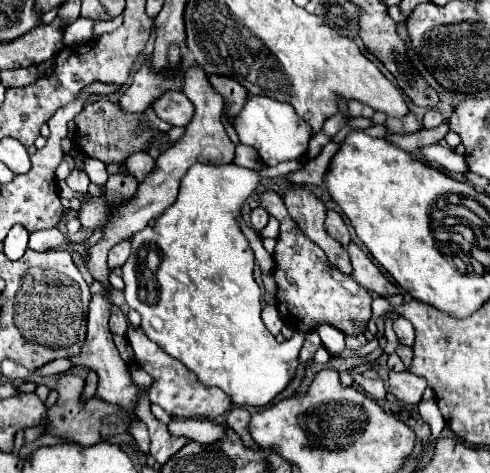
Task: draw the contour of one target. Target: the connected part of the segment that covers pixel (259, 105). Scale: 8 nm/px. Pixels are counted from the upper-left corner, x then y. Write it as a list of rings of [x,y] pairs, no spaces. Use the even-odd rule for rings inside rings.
[[[249,96],[247,104],[243,106],[243,110],[239,112],[239,116],[235,118],[235,132],[239,134],[239,142],[255,148],[259,152],[259,158],[265,166],[277,166],[279,162],[287,162],[287,160],[295,160],[301,158],[307,152],[307,142],[311,138],[311,128],[309,124],[297,116],[297,112],[291,108],[291,104],[287,102],[277,102],[271,100],[267,96]]]

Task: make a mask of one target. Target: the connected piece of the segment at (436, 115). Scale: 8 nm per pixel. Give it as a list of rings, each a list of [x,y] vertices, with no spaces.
[[[435,108],[427,110],[425,116],[423,116],[423,124],[425,124],[425,128],[435,128],[435,126],[439,126],[441,122],[443,122],[443,116],[441,116],[441,112],[435,110]]]

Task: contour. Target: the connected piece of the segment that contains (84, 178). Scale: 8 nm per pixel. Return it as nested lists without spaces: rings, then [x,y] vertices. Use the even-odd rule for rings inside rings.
[[[73,168],[71,170],[71,174],[67,176],[67,184],[69,184],[69,188],[71,190],[75,190],[75,192],[87,192],[87,188],[89,188],[89,176],[85,174],[85,172],[81,172],[81,170],[77,170],[77,168]]]

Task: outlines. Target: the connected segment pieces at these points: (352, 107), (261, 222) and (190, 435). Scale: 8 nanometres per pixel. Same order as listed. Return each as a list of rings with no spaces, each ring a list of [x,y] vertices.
[[[351,100],[349,102],[349,116],[351,118],[357,118],[357,116],[363,116],[363,118],[371,118],[375,114],[375,110],[371,110],[369,106],[357,102],[357,100]]]
[[[258,206],[254,210],[251,210],[251,226],[253,226],[253,230],[257,230],[257,232],[261,232],[263,228],[265,228],[265,224],[267,224],[269,220],[269,214]]]
[[[187,418],[187,420],[171,420],[169,432],[173,436],[185,436],[189,442],[199,442],[207,446],[211,442],[223,440],[225,426],[223,422],[213,422],[209,418]]]

